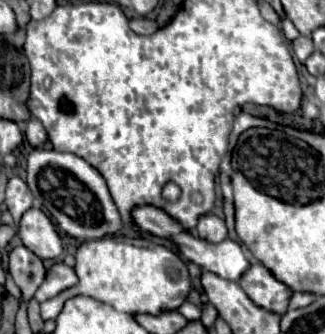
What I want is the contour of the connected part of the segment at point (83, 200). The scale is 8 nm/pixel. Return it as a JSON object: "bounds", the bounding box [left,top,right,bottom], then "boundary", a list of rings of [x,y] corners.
{"bounds":[27,146,123,240],"boundary":[[[49,146],[33,148],[27,156],[27,186],[37,204],[73,238],[93,240],[115,234],[123,228],[105,178],[89,162],[71,152],[57,152]]]}

